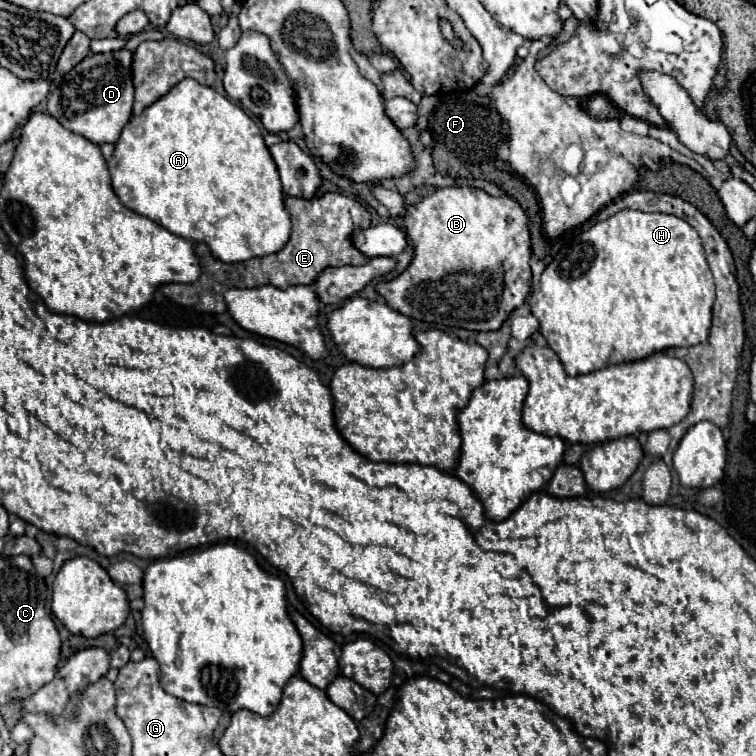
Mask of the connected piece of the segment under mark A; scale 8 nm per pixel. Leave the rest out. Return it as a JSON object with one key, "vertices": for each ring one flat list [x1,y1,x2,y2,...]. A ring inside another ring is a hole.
{"vertices":[[182,79,142,115,130,119,108,167,114,193,128,209,160,223,174,235,204,241,224,263,278,253,290,237,292,223,284,209,280,175,258,125,236,103,194,79]]}

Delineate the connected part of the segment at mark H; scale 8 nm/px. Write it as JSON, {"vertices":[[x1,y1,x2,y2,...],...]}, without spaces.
{"vertices":[[622,209,616,215,598,221,594,227,584,231,574,245,562,249,558,255,554,255,552,263,546,267,540,279,540,291,531,294,527,298,527,303,531,308,534,317,540,321,540,333,548,341,550,349,560,357,564,369,568,375,582,375,582,373,592,373,598,369,604,369,608,365,620,365,620,363,632,363,640,361,644,357,650,357,652,353,670,349,670,347,692,347,708,339,710,327,712,327,712,305,714,305,714,281,712,273,708,269,704,249,700,243,700,237,692,225,688,225,684,219,674,217,674,215,664,215,664,213,644,213,644,211,634,211,634,209]]}

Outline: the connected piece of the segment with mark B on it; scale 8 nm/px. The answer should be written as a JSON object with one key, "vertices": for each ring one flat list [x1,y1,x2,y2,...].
{"vertices":[[446,187,440,189,440,195,428,195,406,209,404,231,414,243,414,261,400,277,376,285,376,291,392,309,424,323,470,331,496,331,526,301,532,281,528,265,532,257,530,233,526,213,512,197,492,197,474,187]]}

